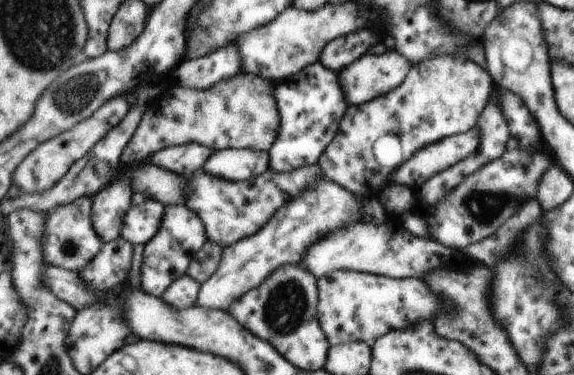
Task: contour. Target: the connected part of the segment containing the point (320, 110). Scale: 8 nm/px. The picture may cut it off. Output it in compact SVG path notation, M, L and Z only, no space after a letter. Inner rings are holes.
M320 62L306 66L295 76L281 82L272 82L275 104L280 114L280 129L277 140L268 150L269 170L288 173L303 165L314 165L323 154L325 147L337 134L340 120L351 109L345 102L340 82L335 72L321 72Z

